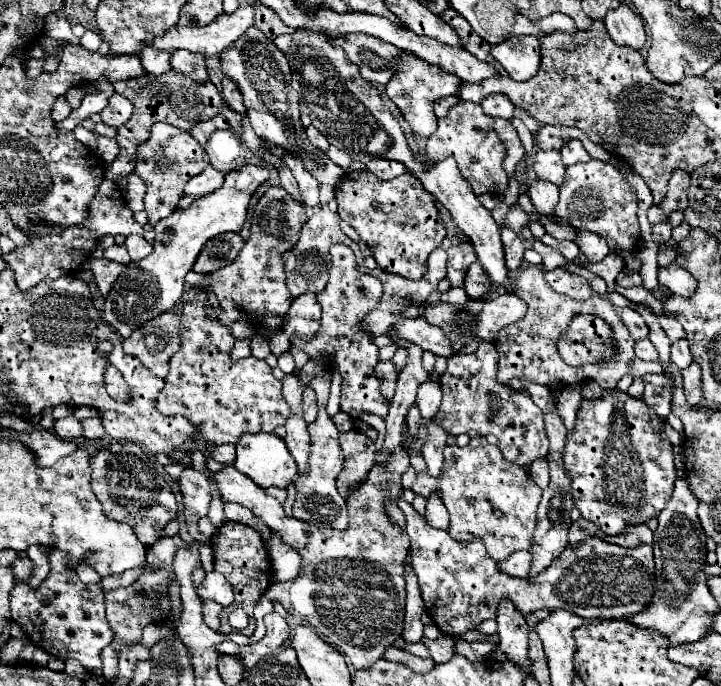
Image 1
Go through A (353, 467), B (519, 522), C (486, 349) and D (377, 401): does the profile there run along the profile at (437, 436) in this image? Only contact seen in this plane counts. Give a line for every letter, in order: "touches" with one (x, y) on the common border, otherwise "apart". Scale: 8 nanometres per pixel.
A: apart
B: touches (441, 466)
C: touches (441, 425)
D: apart

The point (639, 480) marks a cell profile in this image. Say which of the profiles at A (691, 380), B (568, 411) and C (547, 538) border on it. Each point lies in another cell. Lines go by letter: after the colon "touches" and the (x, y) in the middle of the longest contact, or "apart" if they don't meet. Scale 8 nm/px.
A: apart
B: touches (576, 416)
C: touches (567, 470)

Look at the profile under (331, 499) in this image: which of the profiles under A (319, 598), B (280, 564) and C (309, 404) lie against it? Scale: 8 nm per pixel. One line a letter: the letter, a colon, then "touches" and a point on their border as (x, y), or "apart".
A: touches (327, 526)
B: apart
C: touches (316, 402)

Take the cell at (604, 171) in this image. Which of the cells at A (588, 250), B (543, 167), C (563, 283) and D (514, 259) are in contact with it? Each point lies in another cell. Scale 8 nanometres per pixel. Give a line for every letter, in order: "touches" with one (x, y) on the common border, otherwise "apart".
A: touches (597, 235)
B: touches (563, 176)
C: apart
D: apart

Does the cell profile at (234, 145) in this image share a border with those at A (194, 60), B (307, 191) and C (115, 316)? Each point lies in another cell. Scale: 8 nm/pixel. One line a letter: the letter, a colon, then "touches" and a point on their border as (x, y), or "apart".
A: apart
B: apart
C: touches (237, 168)

